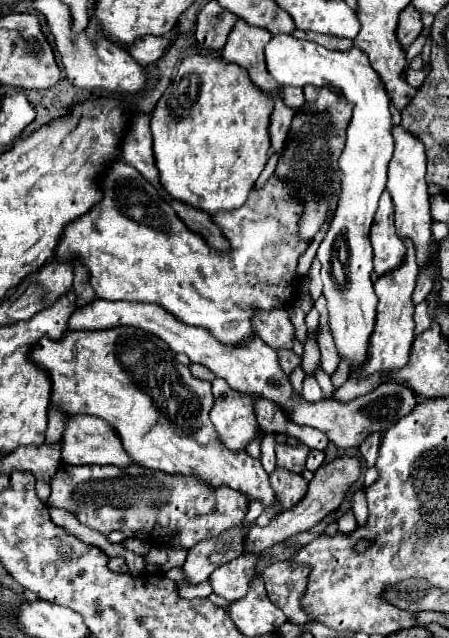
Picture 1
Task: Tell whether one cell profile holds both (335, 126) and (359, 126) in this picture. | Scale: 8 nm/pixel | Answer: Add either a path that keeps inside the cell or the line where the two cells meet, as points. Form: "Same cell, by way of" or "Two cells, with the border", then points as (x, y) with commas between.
Two cells, with the border (330, 87), (341, 92), (346, 101), (353, 105), (352, 118), (347, 128), (346, 144), (338, 161), (340, 166)

